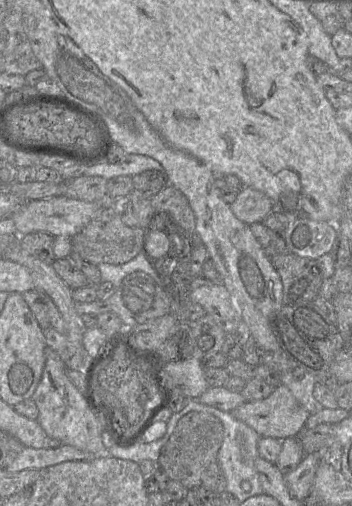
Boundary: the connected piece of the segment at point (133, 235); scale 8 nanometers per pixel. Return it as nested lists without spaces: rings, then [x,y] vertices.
[[[102,203],[90,221],[70,238],[72,251],[92,264],[107,263],[119,265],[126,263],[144,251],[148,229],[129,227],[113,211],[110,203]]]

